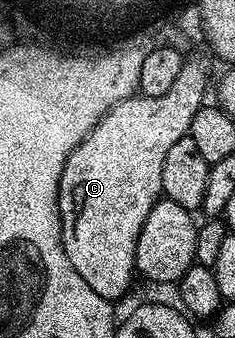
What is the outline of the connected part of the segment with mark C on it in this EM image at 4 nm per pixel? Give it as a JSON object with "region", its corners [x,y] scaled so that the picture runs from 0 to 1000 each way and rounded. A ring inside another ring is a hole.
{"region":[[[800,169],[783,180],[753,240],[719,272],[685,284],[591,278],[515,296],[460,337],[438,340],[387,382],[336,435],[277,473],[277,497],[251,536],[251,636],[268,666],[268,731],[294,781],[362,825],[362,840],[396,852],[438,882],[489,888],[557,846],[557,820],[579,820],[574,760],[583,710],[600,675],[651,627],[651,604],[694,571],[685,544],[685,485],[702,459],[753,414],[800,405],[821,367],[821,343],[872,308],[881,278],[881,195],[847,172]]]}

